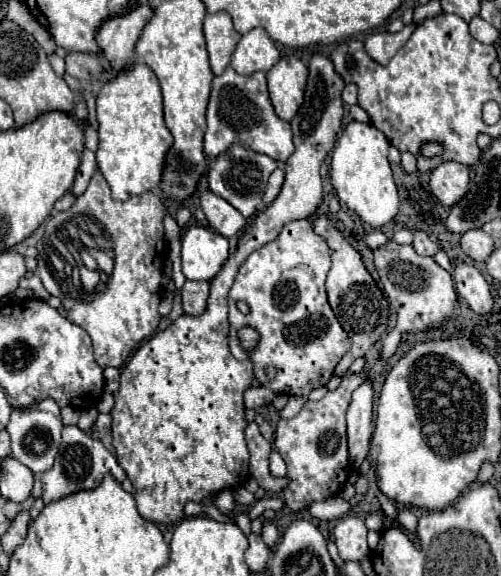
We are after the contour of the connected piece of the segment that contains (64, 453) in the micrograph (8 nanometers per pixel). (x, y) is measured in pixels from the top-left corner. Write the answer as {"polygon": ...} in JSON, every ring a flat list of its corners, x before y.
{"polygon":[[64,426,58,458,62,458,62,460,56,460,52,470,42,474,42,498,46,504,56,498,68,496,76,490,96,488,106,472,112,472,118,482,124,482,124,478,126,478,126,472,116,462,116,458,104,448,104,444,98,438,92,438,88,432,80,430,78,426]]}

